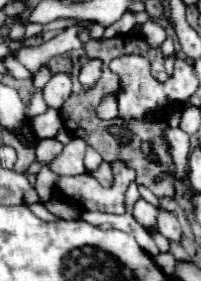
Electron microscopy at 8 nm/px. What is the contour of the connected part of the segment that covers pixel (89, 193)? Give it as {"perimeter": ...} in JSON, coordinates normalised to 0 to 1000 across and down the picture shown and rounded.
{"perimeter":[[[612,577],[562,584],[572,655],[522,669],[463,626],[303,626],[284,641],[294,690],[383,726],[403,747],[483,747],[542,762],[622,754],[622,676],[672,641],[672,605],[632,598]]]}

